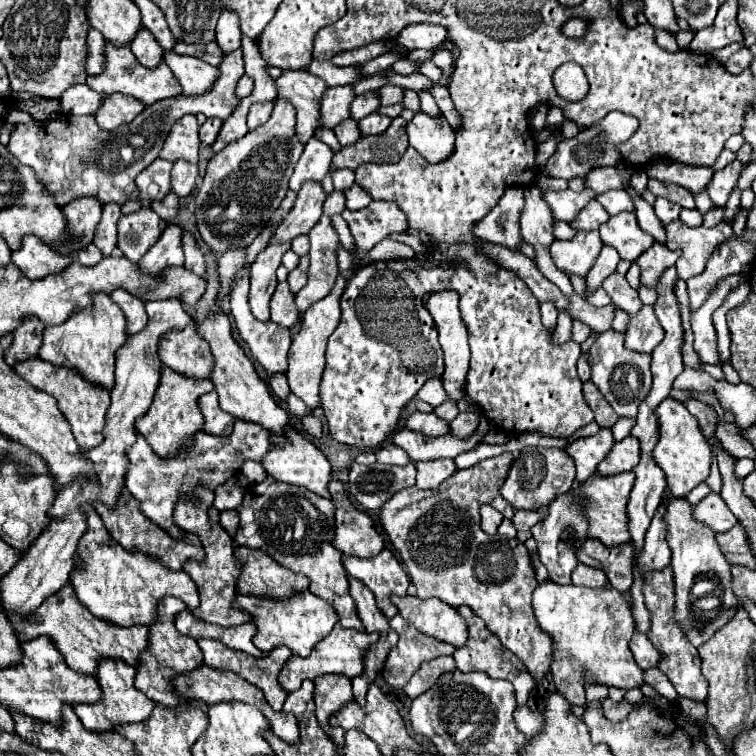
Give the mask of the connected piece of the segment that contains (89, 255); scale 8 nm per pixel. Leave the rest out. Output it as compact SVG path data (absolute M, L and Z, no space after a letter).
M89 244L89 248L85 248L85 250L79 250L79 254L77 254L77 260L79 260L83 266L93 266L93 264L97 264L101 258L103 258L103 254L101 254L93 244Z

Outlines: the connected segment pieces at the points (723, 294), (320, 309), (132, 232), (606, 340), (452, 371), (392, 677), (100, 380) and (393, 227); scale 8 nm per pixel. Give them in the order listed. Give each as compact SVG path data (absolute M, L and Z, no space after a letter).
M735 274L735 276L729 276L725 280L721 280L715 288L715 292L709 296L709 300L693 312L691 316L691 328L693 328L693 334L695 334L695 350L699 354L699 358L707 364L727 364L727 362L721 362L719 360L719 352L717 352L717 346L715 346L715 326L713 326L713 312L723 304L723 300L731 294L731 290L735 290L735 284L741 284L743 280L747 280L745 274Z
M339 274L331 294L325 296L323 300L315 302L311 308L307 308L307 312L303 314L303 328L293 338L293 344L291 344L291 350L289 350L289 370L287 370L289 388L309 408L319 406L319 384L321 384L321 374L323 374L323 368L325 368L325 346L327 346L327 338L335 332L339 318L341 318L339 298L341 298L341 292L345 288L345 282L347 282L347 278L343 274Z
M141 208L129 216L121 216L117 228L117 246L131 262L139 262L161 236L161 220L151 208Z
M607 330L607 332L599 334L597 342L589 348L589 352L591 352L589 364L593 370L591 380L595 382L595 386L601 390L601 394L613 406L617 416L635 418L639 402L643 402L643 398L651 390L651 370L649 370L651 356L627 350L625 336L617 330Z
M443 290L443 292L433 292L427 300L425 300L425 306L427 310L431 312L433 320L435 320L435 326L439 330L439 340L441 340L441 348L445 352L445 372L441 376L441 380L445 382L445 388L447 388L447 394L449 394L449 402L437 406L433 410L435 416L451 422L459 410L457 410L457 400L465 396L463 388L465 388L465 374L469 370L469 344L467 344L467 330L465 330L465 324L459 316L459 294L457 292L451 292L451 290Z
M399 614L393 616L389 624L399 634L399 642L395 648L391 648L383 666L383 678L393 688L403 688L423 662L429 662L437 656L451 656L455 652L455 646L439 642L431 636L423 636Z
M103 292L93 296L95 306L91 310L75 312L67 322L59 326L47 326L43 334L43 346L39 358L51 362L53 366L73 368L87 382L111 392L113 372L115 372L115 354L121 344L127 342L127 318L123 310Z
M371 202L361 210L343 210L341 216L349 224L355 240L351 252L355 258L365 258L375 244L407 230L407 218L393 202Z

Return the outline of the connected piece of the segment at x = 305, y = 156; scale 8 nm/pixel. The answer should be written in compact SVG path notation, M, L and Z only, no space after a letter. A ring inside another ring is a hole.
M311 138L305 144L305 150L293 170L293 176L289 180L289 188L297 192L303 186L303 182L307 182L307 180L321 182L329 174L331 158L333 158L333 150L325 142Z

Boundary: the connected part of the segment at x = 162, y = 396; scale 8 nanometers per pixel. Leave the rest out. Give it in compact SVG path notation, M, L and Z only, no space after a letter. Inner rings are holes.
M163 366L161 382L159 382L159 388L155 392L153 404L149 406L147 414L143 414L135 424L139 434L145 436L145 440L149 442L149 446L153 448L153 452L157 456L175 458L183 450L189 450L189 444L193 442L195 434L203 430L203 414L199 412L197 400L199 400L199 396L203 396L203 394L207 394L211 390L213 390L211 380L185 378L185 376L177 374L177 372L173 372L171 368Z

